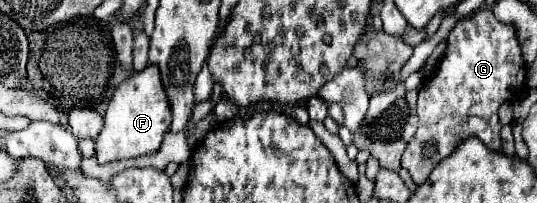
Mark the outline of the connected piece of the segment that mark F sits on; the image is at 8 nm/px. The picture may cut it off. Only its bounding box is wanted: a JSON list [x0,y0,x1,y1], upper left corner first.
[94,65,172,165]

